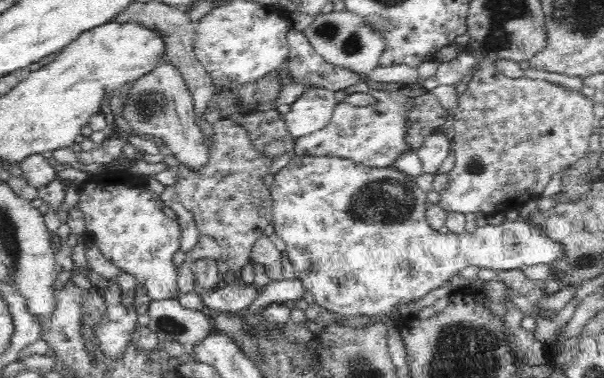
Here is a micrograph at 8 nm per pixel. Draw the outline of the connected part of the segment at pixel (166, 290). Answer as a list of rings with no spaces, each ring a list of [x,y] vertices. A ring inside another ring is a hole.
[[[111,172],[92,177],[79,186],[78,208],[85,226],[92,232],[94,243],[104,258],[114,266],[135,277],[155,301],[176,299],[178,290],[177,266],[173,258],[180,250],[180,227],[162,213],[163,206],[150,190],[138,186],[138,182],[116,182]],[[128,184],[134,184],[129,188]]]

